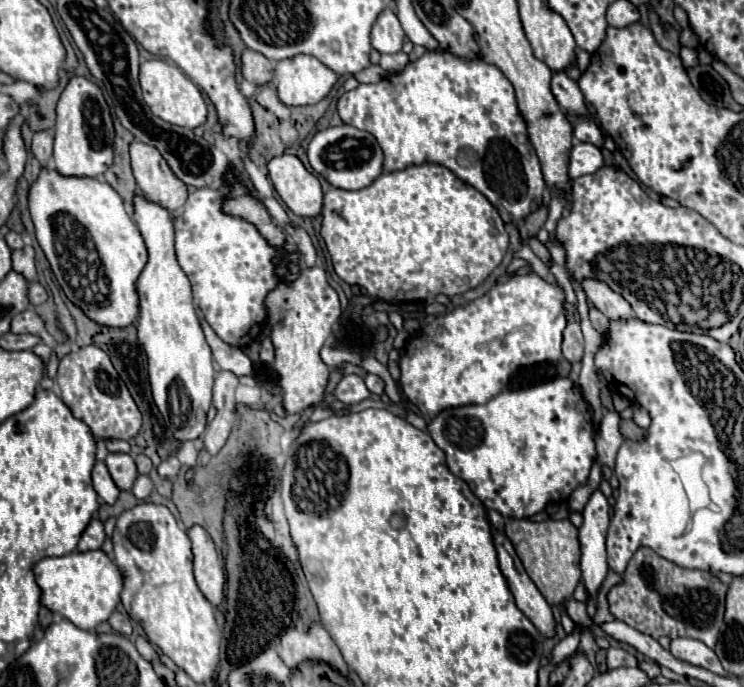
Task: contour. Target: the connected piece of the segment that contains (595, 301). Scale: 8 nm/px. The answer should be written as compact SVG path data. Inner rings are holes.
M588 279L588 281L582 283L582 287L584 287L588 301L600 313L604 313L610 321L630 321L630 319L634 319L634 313L632 313L632 307L628 305L628 301L622 295L610 291L610 287L606 283Z

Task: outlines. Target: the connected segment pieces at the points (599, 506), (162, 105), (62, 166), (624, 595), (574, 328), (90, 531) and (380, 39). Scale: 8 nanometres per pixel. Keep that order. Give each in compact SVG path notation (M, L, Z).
M594 491L582 515L584 515L584 523L580 527L582 581L586 583L588 595L596 597L596 591L608 573L608 563L606 563L608 501L606 497L600 491Z
M162 59L144 61L140 65L140 85L142 85L144 101L148 103L148 107L156 117L186 129L194 129L206 121L208 105L202 97L202 91L174 63Z
M84 77L70 79L58 101L56 139L54 139L54 169L64 177L100 177L112 165L114 125L110 105L100 87Z
M640 547L628 563L622 583L608 593L608 601L614 617L640 633L654 639L662 635L668 635L670 639L692 637L714 647L724 623L726 591L728 587L710 571L682 569L652 549Z
M564 303L564 307L568 309L568 327L566 327L566 335L564 335L564 341L562 341L562 353L564 357L570 361L570 363L576 363L582 359L582 353L584 353L584 339L582 339L582 331L580 331L580 325L574 321L574 309L572 305Z
M94 517L94 519L90 521L90 525L86 527L86 531L82 533L82 537L80 537L78 551L82 551L82 553L84 553L84 551L96 551L96 549L102 547L104 539L106 539L106 535L104 535L104 525L102 525L102 521L100 521L98 517Z
M384 9L372 27L372 47L378 53L398 53L402 49L404 31L392 9Z

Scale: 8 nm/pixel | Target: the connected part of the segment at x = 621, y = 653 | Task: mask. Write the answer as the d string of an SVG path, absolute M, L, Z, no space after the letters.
M610 647L608 649L606 663L608 663L608 669L616 669L616 667L638 667L638 659L634 655L630 655L624 649L616 649L616 647Z

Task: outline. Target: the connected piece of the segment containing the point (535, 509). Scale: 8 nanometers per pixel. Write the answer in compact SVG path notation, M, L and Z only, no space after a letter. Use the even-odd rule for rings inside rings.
M557 377L528 389L505 389L484 405L444 409L428 421L428 433L446 453L448 469L464 479L476 497L488 509L496 509L502 517L514 519L529 518L541 512L548 503L568 499L578 485L586 483L596 459L588 403L584 401L580 387L568 377Z

